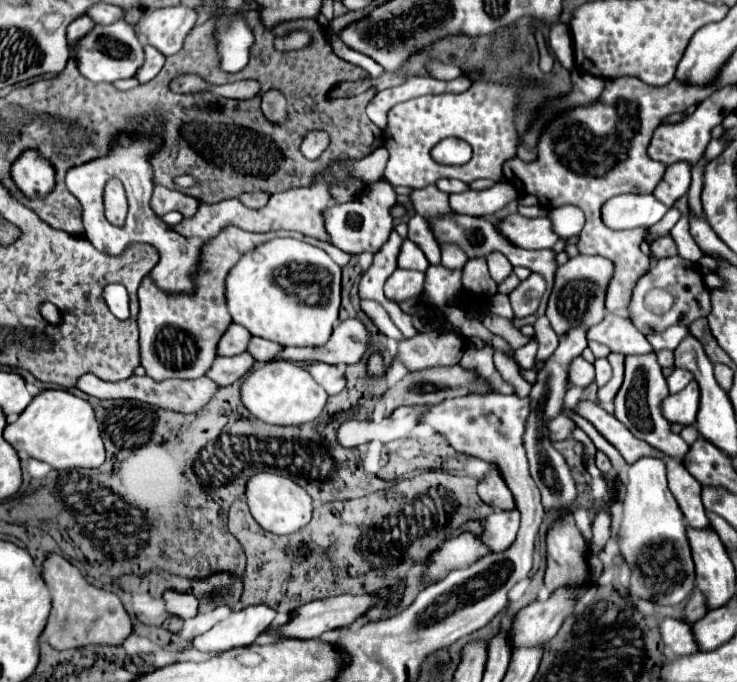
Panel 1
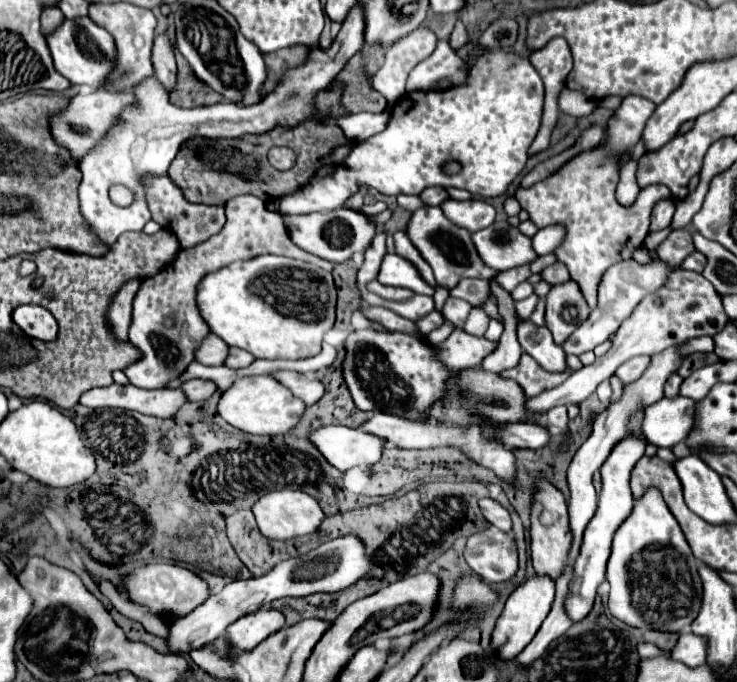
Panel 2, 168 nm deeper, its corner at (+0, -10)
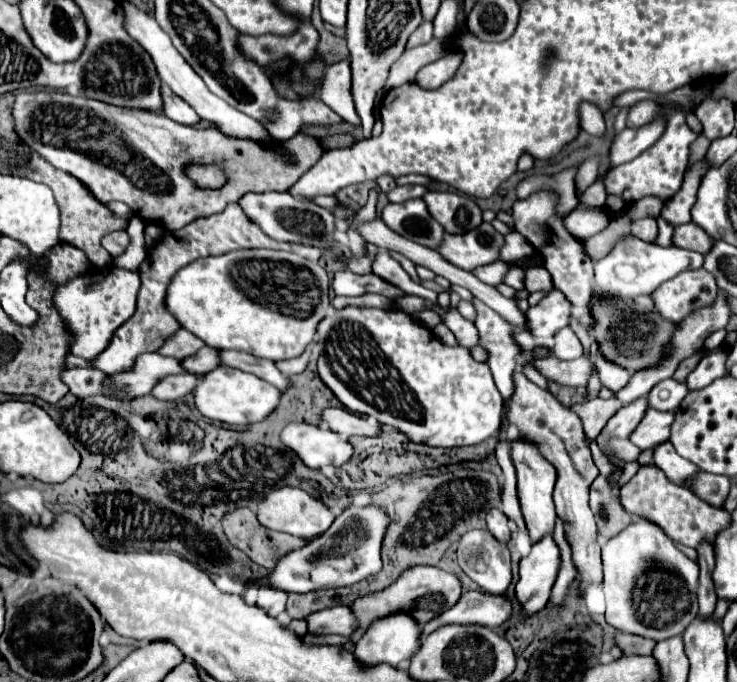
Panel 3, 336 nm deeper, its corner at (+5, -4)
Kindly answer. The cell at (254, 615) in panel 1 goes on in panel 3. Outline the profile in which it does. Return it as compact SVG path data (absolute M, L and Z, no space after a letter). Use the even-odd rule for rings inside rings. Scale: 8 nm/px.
M259 588L257 606L263 608L269 616L277 618L285 610L285 602L287 602L287 594L285 592L273 590L273 588Z

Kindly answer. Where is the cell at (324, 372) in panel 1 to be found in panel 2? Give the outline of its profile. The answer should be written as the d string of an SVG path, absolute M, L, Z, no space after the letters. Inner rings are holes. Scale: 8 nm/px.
M278 370L274 374L270 374L272 378L276 378L278 382L282 382L282 386L290 388L290 392L296 398L302 398L302 402L306 402L306 406L318 402L324 394L324 386L318 380L306 380L304 374L298 372L286 372L286 370Z

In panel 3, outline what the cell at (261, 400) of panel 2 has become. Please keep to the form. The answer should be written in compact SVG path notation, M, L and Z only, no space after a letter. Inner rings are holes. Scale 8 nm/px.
M221 366L205 374L205 378L199 380L193 394L195 394L195 406L205 418L217 420L229 426L263 422L271 412L275 412L281 400L281 392L273 384L257 378L255 374L247 374L229 366Z

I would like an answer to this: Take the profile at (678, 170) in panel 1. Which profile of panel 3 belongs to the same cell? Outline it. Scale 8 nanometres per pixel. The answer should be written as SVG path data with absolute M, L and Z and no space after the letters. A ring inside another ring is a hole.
M649 216L649 218L641 218L641 220L631 222L631 234L639 240L653 242L657 236L657 220L653 216Z

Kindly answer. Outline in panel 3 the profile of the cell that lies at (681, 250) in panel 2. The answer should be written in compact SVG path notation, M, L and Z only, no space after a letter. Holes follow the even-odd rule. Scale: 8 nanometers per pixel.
M693 222L675 226L675 230L673 230L673 246L677 246L677 248L695 250L695 252L705 254L709 250L709 244L713 244L713 240Z

